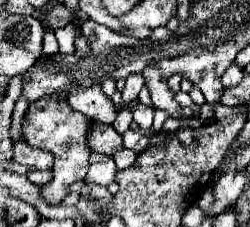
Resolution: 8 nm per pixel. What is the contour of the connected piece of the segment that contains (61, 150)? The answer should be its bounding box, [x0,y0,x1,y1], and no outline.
[23,95,91,205]

